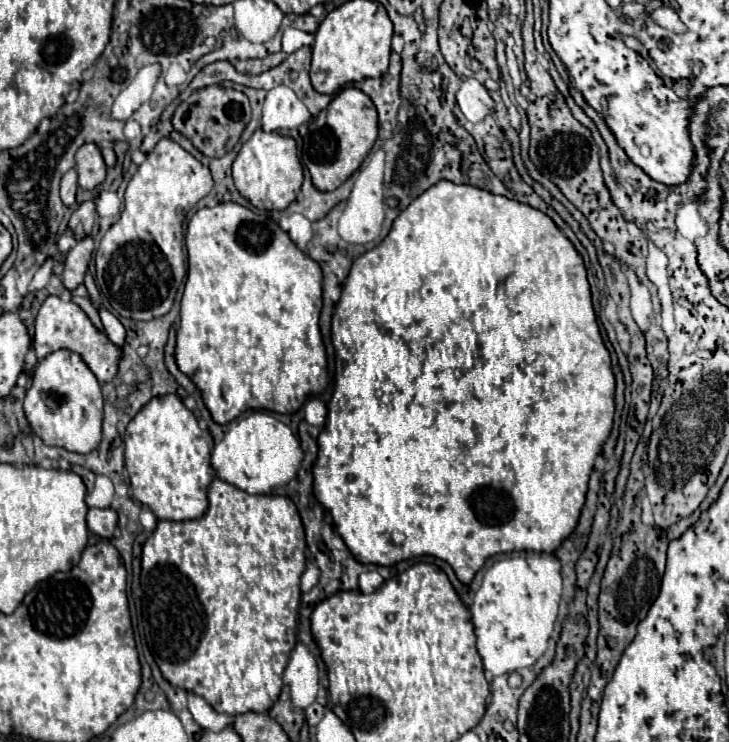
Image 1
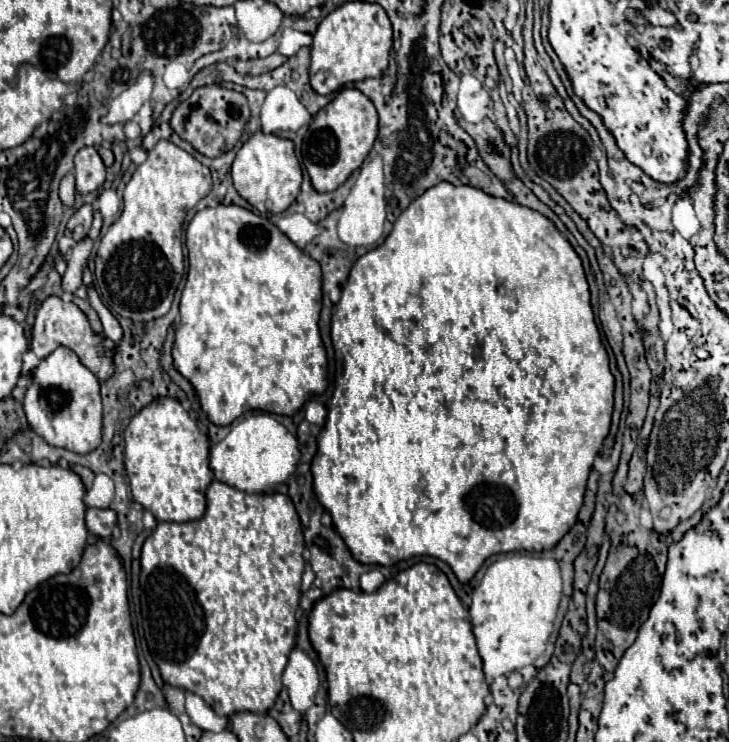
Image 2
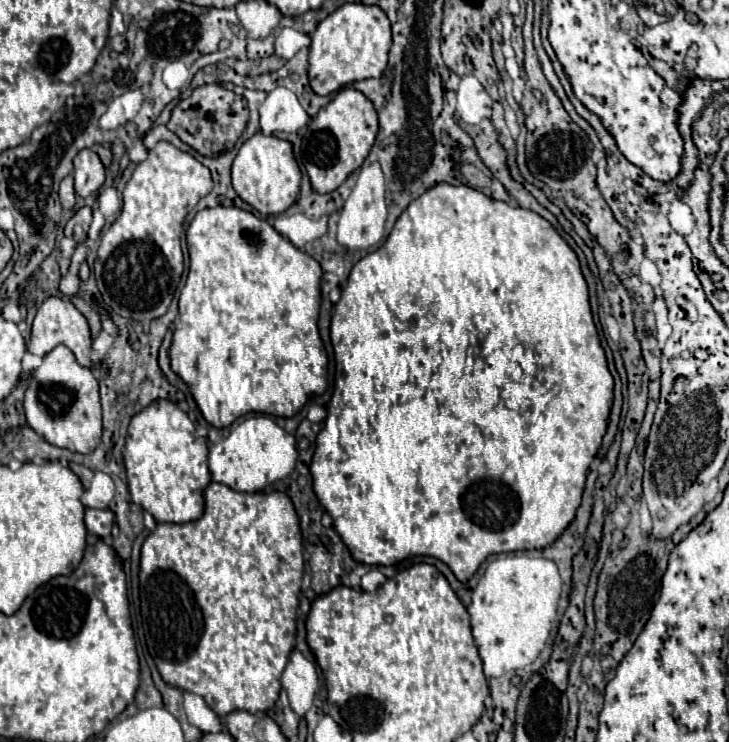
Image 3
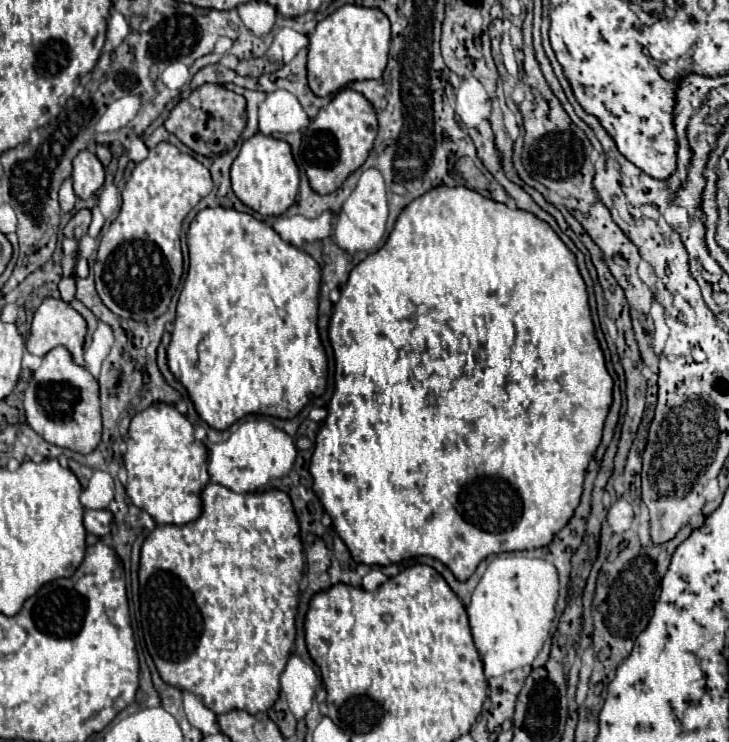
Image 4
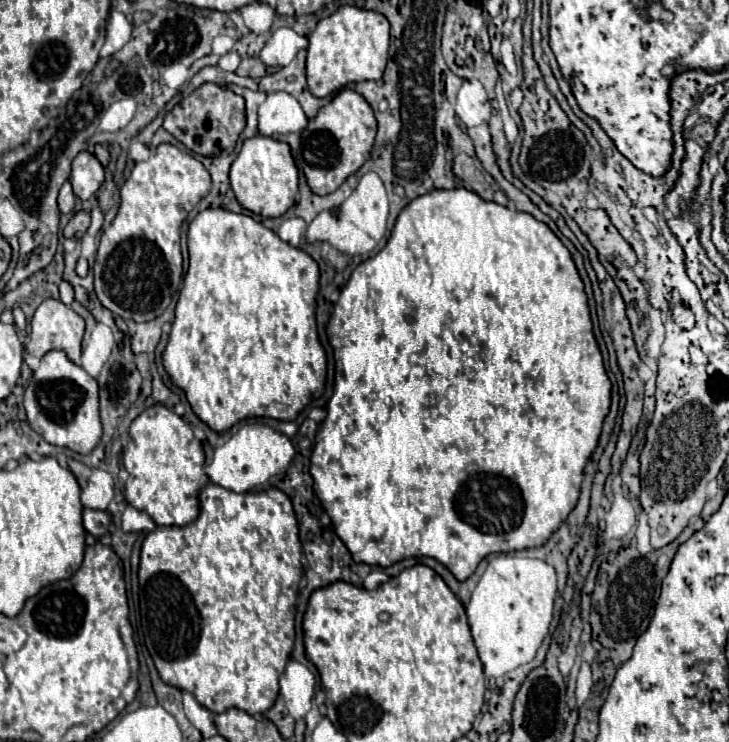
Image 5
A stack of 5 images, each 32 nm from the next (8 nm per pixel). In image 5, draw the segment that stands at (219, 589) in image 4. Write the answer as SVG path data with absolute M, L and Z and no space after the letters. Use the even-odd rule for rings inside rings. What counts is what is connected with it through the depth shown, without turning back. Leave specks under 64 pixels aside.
M208 484L202 488L200 496L200 514L194 522L188 526L158 526L154 532L150 532L142 544L140 554L140 620L142 620L142 632L144 642L154 658L156 670L160 678L166 684L172 684L180 690L190 692L204 708L212 712L224 712L228 708L240 708L246 714L262 714L268 708L272 708L276 696L278 696L278 678L284 672L290 652L294 646L294 612L296 612L296 594L298 594L298 582L302 578L302 546L298 538L298 522L296 514L292 510L292 502L288 496L278 488L268 488L262 492L232 492L226 488L220 488L216 484Z

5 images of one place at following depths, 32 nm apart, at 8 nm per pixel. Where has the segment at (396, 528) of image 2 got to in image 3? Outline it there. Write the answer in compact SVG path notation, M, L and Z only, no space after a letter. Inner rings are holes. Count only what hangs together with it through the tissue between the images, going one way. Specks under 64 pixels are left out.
M438 184L438 186L430 188L420 198L412 200L412 204L408 204L408 208L400 214L400 218L396 220L396 226L390 232L390 236L386 238L384 246L378 248L376 252L366 254L358 264L354 264L354 268L350 272L350 278L348 278L348 284L342 290L342 298L334 306L332 324L330 324L330 338L332 338L334 356L336 356L336 376L334 376L336 382L334 382L332 400L328 404L328 416L326 416L326 420L322 424L320 434L316 436L316 452L314 452L314 458L312 458L312 464L310 464L310 474L314 478L314 492L316 492L318 500L320 500L320 504L332 516L332 524L334 524L336 532L340 534L340 538L344 540L344 544L348 546L348 550L350 550L350 554L352 554L352 558L356 562L370 564L370 566L390 566L390 564L396 564L396 562L406 560L410 556L432 556L432 558L442 560L454 572L454 576L460 582L468 582L470 576L478 570L480 562L484 562L490 554L546 548L572 522L572 518L576 514L576 508L580 506L588 466L590 466L592 458L596 456L596 452L598 452L598 448L602 444L602 436L606 432L608 414L610 414L610 408L612 408L614 380L612 380L612 376L608 372L606 356L604 356L604 350L600 346L598 332L596 332L596 326L594 326L594 320L592 320L590 302L588 302L588 286L586 286L586 280L584 280L584 276L580 272L578 258L572 252L572 248L560 238L560 234L550 226L550 222L546 222L544 218L540 218L532 210L524 210L524 208L518 208L518 206L512 208L506 202L492 200L492 198L484 196L482 192L478 192L474 188L468 188L468 186Z

